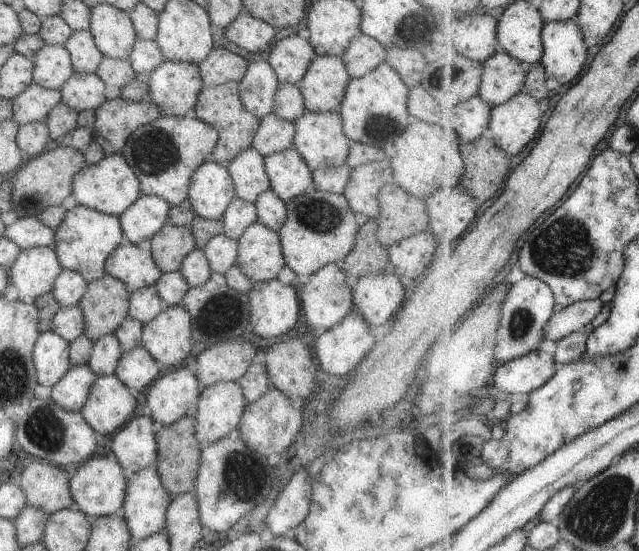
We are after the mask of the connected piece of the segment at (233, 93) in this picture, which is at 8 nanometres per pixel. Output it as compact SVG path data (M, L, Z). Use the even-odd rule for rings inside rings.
M226 81L219 85L202 87L194 106L195 118L217 130L217 141L208 154L209 159L225 167L228 167L238 153L251 147L251 140L259 123L259 120L242 106L237 86L236 81Z

